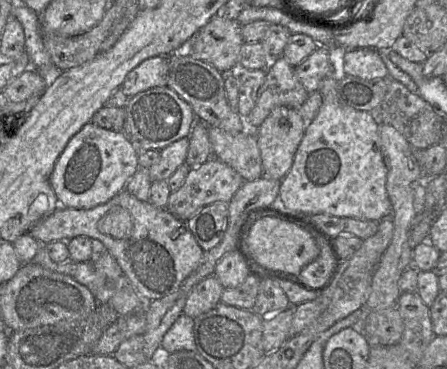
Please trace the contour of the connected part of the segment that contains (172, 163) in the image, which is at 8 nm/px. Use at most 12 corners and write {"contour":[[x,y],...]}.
{"contour":[[189,137],[160,151],[151,181],[168,180],[186,162]]}

